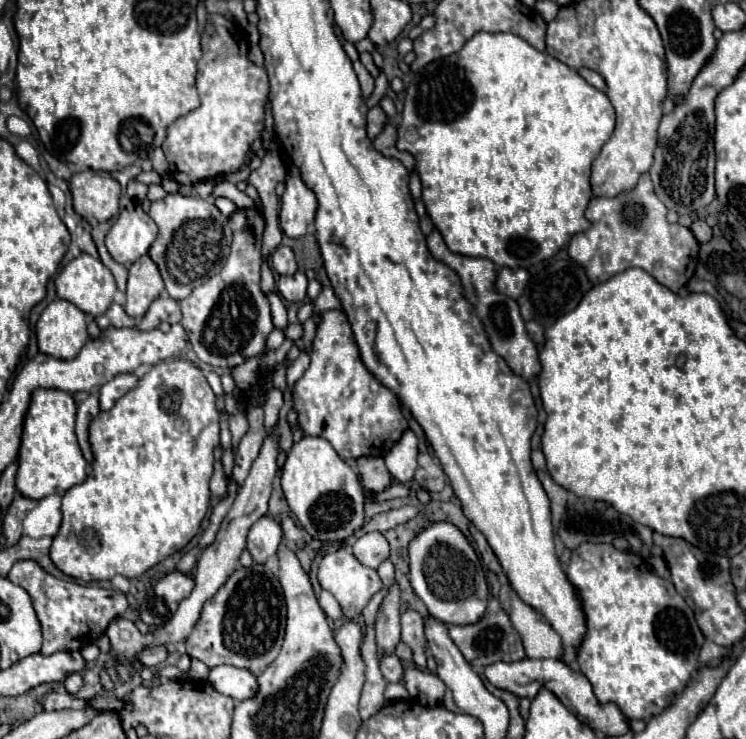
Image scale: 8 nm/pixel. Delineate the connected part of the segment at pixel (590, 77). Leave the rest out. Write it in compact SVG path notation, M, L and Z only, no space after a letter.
M579 68L577 70L591 86L595 86L595 88L599 88L599 90L605 90L605 82L603 82L603 78L597 74L597 72L593 72L593 70L589 70L589 68Z

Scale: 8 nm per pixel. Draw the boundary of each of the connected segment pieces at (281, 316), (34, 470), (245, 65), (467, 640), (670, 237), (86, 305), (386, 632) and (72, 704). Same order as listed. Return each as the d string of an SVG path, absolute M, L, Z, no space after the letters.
M269 292L267 298L269 298L275 328L286 328L288 326L287 309L281 296L277 292Z
M35 390L23 422L23 436L19 446L19 472L15 476L15 488L19 494L31 500L41 500L51 494L65 494L71 486L81 484L87 478L87 460L75 438L75 402L69 392L63 390Z
M201 4L197 6L197 20L203 48L203 56L197 62L197 90L201 106L177 118L169 126L167 138L161 146L169 162L169 174L179 184L195 184L199 180L237 172L249 146L263 128L263 102L269 94L265 68L255 66L247 58L249 44L245 34L225 16L213 14L217 34L207 36L203 30L205 14L201 12Z
M499 610L497 614L485 614L477 624L469 624L469 626L447 626L449 628L449 636L455 642L455 646L459 648L459 652L465 656L465 660L473 666L473 670L481 672L485 666L493 664L493 662L515 662L525 658L523 652L523 644L521 638L517 634L517 630L511 626L509 616Z
M643 174L635 190L623 192L615 198L597 198L595 202L589 202L585 218L591 222L591 228L571 238L569 256L577 264L585 266L587 276L593 284L603 284L611 276L637 266L649 272L671 292L679 292L679 288L693 278L699 242L689 228L669 224L665 214L667 208L655 196L649 174Z
M81 254L79 258L73 258L59 272L59 276L55 278L55 290L57 290L57 296L61 300L67 300L67 302L75 304L79 310L83 310L91 318L99 318L111 306L117 286L115 286L115 280L113 280L111 272L101 264L101 260L95 260L89 254Z
M393 584L377 612L377 654L379 656L393 654L399 642L401 642L399 588L397 584Z
M51 692L45 698L45 710L63 710L63 708L83 708L85 702L79 698L73 698L69 694L59 694L59 692Z

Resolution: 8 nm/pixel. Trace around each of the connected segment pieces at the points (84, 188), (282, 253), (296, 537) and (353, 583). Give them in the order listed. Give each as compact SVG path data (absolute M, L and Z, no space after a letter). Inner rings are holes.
M85 170L73 174L73 178L69 180L69 190L73 196L73 208L83 218L105 222L119 212L121 186L115 178Z
M279 246L273 254L271 254L271 262L273 262L273 268L279 272L279 274L293 274L297 270L297 264L295 264L295 256L293 256L293 250L289 246Z
M283 516L281 520L281 526L283 526L283 534L287 540L295 542L297 546L305 546L305 538L303 538L303 532L293 524L293 520L289 516Z
M339 548L335 552L325 552L321 564L319 564L319 572L317 572L317 580L321 584L323 590L331 592L339 604L341 610L345 614L345 618L355 620L361 616L363 608L367 606L367 602L381 590L381 578L377 576L377 570L367 568L363 564L359 564L359 560L355 560L355 556L351 556L351 550L347 548Z

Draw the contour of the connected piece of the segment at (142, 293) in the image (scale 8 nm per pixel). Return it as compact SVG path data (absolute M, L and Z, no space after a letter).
M147 254L141 256L129 268L125 312L133 318L141 318L149 310L151 302L159 298L161 290L163 290L163 280L157 270L157 264Z

